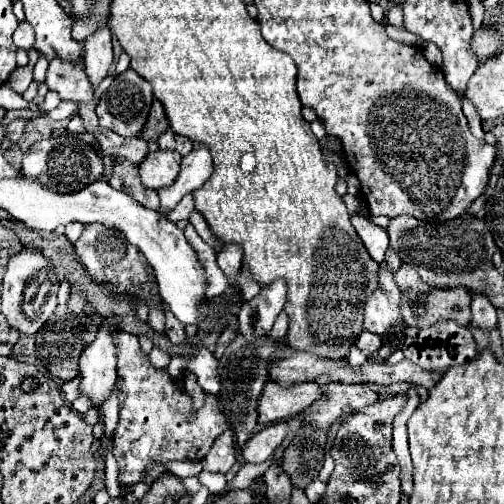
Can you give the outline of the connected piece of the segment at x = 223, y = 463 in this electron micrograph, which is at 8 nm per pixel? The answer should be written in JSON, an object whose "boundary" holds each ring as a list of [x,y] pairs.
{"boundary":[[[230,429],[221,434],[203,458],[203,468],[209,472],[227,472],[236,462],[234,433]]]}

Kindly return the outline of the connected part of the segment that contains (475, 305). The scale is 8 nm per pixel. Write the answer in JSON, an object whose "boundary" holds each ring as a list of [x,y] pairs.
{"boundary":[[[473,294],[471,302],[471,312],[473,312],[473,326],[479,328],[495,328],[497,326],[497,312],[491,300],[485,294]]]}

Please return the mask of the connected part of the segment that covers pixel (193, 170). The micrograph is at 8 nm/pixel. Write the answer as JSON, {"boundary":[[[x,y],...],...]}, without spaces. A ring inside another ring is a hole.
{"boundary":[[[195,144],[193,150],[181,158],[181,168],[175,182],[159,190],[159,200],[161,200],[159,214],[167,216],[181,202],[185,194],[203,186],[205,180],[211,176],[211,170],[213,162],[209,150],[203,144]]]}

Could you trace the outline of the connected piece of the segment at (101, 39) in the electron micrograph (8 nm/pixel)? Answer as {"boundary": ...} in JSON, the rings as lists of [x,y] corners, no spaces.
{"boundary":[[[107,26],[99,28],[83,42],[83,62],[91,84],[97,88],[99,82],[107,76],[107,70],[113,62],[113,46],[111,46],[111,30]]]}

